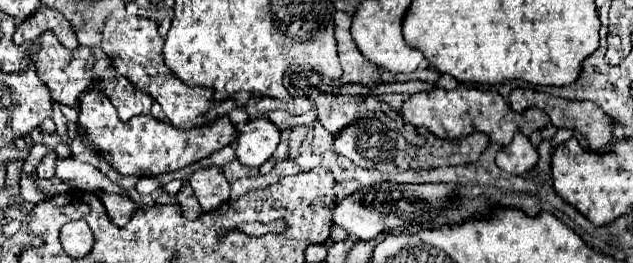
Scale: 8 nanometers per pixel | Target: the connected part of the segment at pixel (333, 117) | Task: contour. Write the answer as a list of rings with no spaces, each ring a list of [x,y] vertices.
[[[305,85],[311,91],[311,97],[317,99],[317,121],[331,133],[339,133],[345,125],[353,123],[359,117],[369,117],[369,107],[365,107],[365,95],[337,95],[323,93],[317,87]]]

